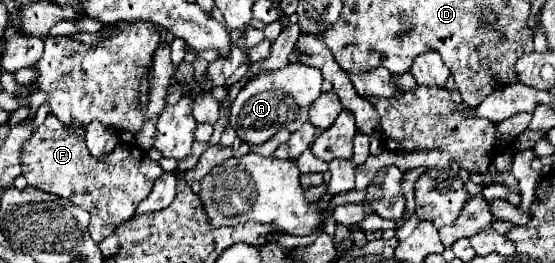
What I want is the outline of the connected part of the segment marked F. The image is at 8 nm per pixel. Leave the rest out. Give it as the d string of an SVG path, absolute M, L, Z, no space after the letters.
M49 115L21 151L23 177L31 187L69 199L81 209L91 213L89 233L99 244L113 233L113 229L135 215L137 205L147 199L155 179L163 173L157 161L149 159L135 143L121 143L105 159L97 159L85 145L85 133L71 133L71 125L61 123L55 115Z

